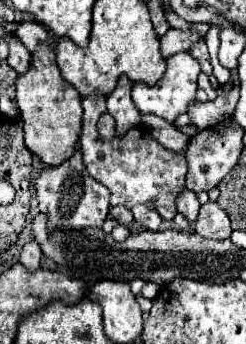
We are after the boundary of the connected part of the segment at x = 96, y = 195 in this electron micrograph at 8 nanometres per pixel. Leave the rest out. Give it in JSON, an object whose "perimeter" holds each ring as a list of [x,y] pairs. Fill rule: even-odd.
{"perimeter":[[[79,149],[63,165],[43,167],[41,175],[35,179],[35,193],[41,213],[49,217],[49,231],[101,227],[109,213],[109,191],[85,171]]]}

